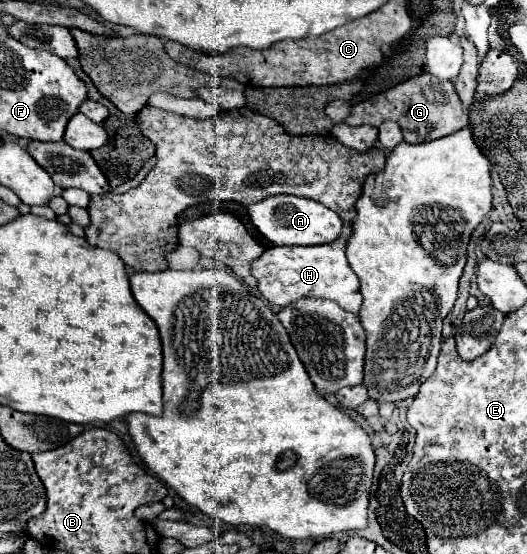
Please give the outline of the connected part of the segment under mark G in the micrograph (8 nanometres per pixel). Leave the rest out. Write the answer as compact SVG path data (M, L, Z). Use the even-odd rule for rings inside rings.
M421 73L413 79L403 81L401 85L397 85L393 89L387 89L387 91L371 97L367 101L353 105L351 117L347 117L345 123L349 123L349 125L371 123L377 127L381 121L389 121L389 119L399 123L399 127L403 131L403 139L407 143L433 141L433 139L451 135L469 123L469 115L465 113L463 103L459 101L459 97L453 89L453 83L451 81L437 81L429 73ZM381 95L385 95L383 101L379 101Z

